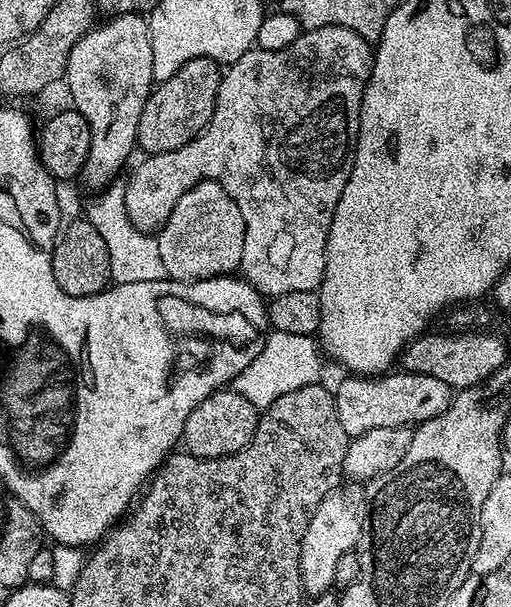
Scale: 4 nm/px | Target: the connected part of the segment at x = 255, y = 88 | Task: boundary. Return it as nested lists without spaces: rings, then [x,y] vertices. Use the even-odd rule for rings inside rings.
[[[325,24],[321,28],[300,30],[299,36],[285,49],[265,51],[252,49],[236,59],[222,72],[219,80],[219,92],[213,109],[213,117],[202,135],[190,139],[185,145],[173,149],[169,153],[147,155],[131,171],[131,176],[125,179],[125,213],[129,213],[129,221],[140,231],[154,232],[162,227],[163,222],[173,211],[173,205],[186,191],[193,189],[193,185],[205,179],[213,179],[227,190],[229,197],[237,201],[237,209],[241,209],[241,217],[247,223],[247,250],[245,252],[245,278],[259,290],[264,297],[274,297],[281,293],[294,291],[318,291],[323,274],[325,273],[325,257],[327,256],[327,238],[329,225],[333,221],[333,213],[337,209],[337,201],[341,197],[341,189],[345,189],[345,181],[349,181],[349,173],[353,169],[355,160],[355,146],[359,136],[359,113],[363,109],[363,90],[367,88],[367,79],[371,75],[371,61],[373,58],[372,44],[355,32],[353,28],[342,27],[340,24]]]

